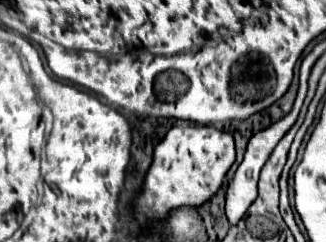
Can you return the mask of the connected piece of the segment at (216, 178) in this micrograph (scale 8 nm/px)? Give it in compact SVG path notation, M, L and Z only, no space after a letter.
M175 125L154 149L154 161L144 179L144 191L136 199L136 219L164 219L172 209L202 205L222 185L226 171L236 159L234 137L212 125Z

